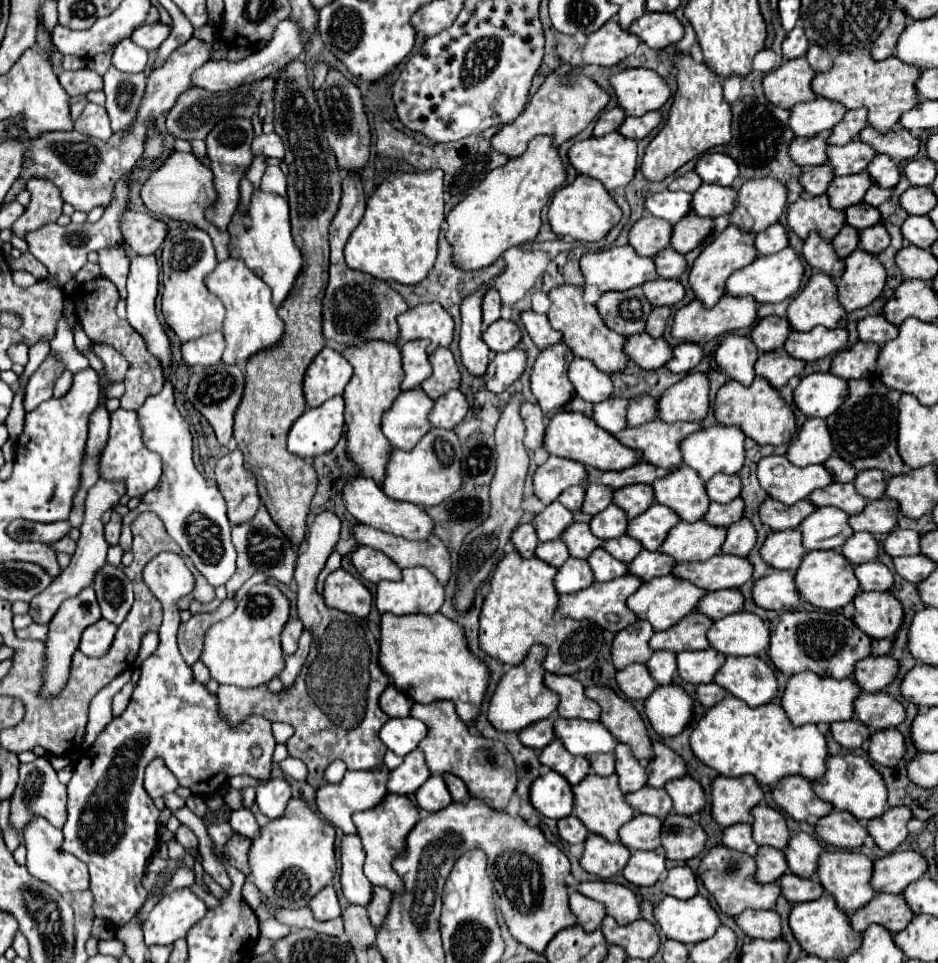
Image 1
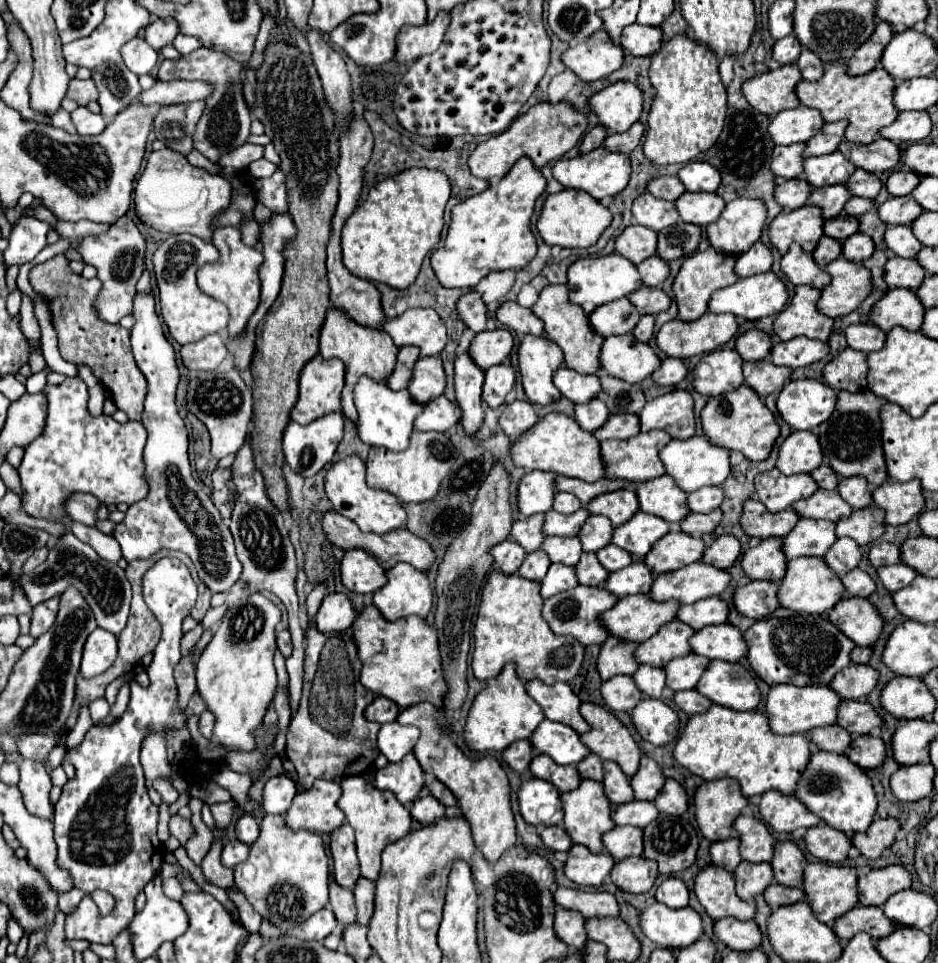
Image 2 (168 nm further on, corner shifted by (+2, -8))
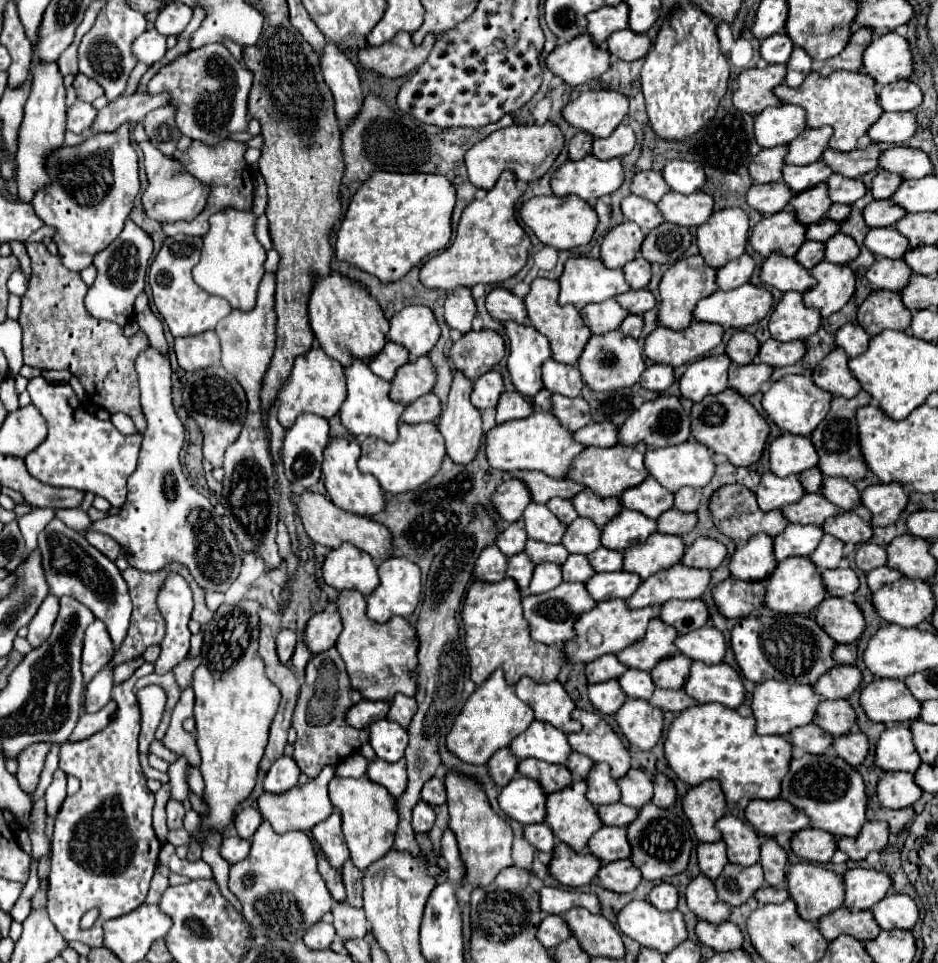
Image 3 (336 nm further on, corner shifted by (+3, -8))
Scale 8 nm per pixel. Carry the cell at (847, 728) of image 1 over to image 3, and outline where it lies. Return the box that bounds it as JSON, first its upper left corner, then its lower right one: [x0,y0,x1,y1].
[789,724,833,754]

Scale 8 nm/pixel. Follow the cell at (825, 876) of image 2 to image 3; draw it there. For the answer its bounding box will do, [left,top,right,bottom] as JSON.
[785,862,845,922]

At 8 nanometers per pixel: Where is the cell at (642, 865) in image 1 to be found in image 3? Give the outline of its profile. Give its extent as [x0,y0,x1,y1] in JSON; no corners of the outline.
[597,860,641,892]

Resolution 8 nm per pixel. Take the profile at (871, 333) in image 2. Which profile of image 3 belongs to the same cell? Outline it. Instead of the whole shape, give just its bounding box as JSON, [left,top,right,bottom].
[835,324,869,358]

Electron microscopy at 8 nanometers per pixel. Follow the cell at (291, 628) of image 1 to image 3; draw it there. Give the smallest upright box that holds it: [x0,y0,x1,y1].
[277,630,297,664]

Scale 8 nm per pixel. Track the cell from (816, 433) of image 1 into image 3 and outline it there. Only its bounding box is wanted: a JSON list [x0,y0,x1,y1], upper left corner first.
[769,434,817,478]

